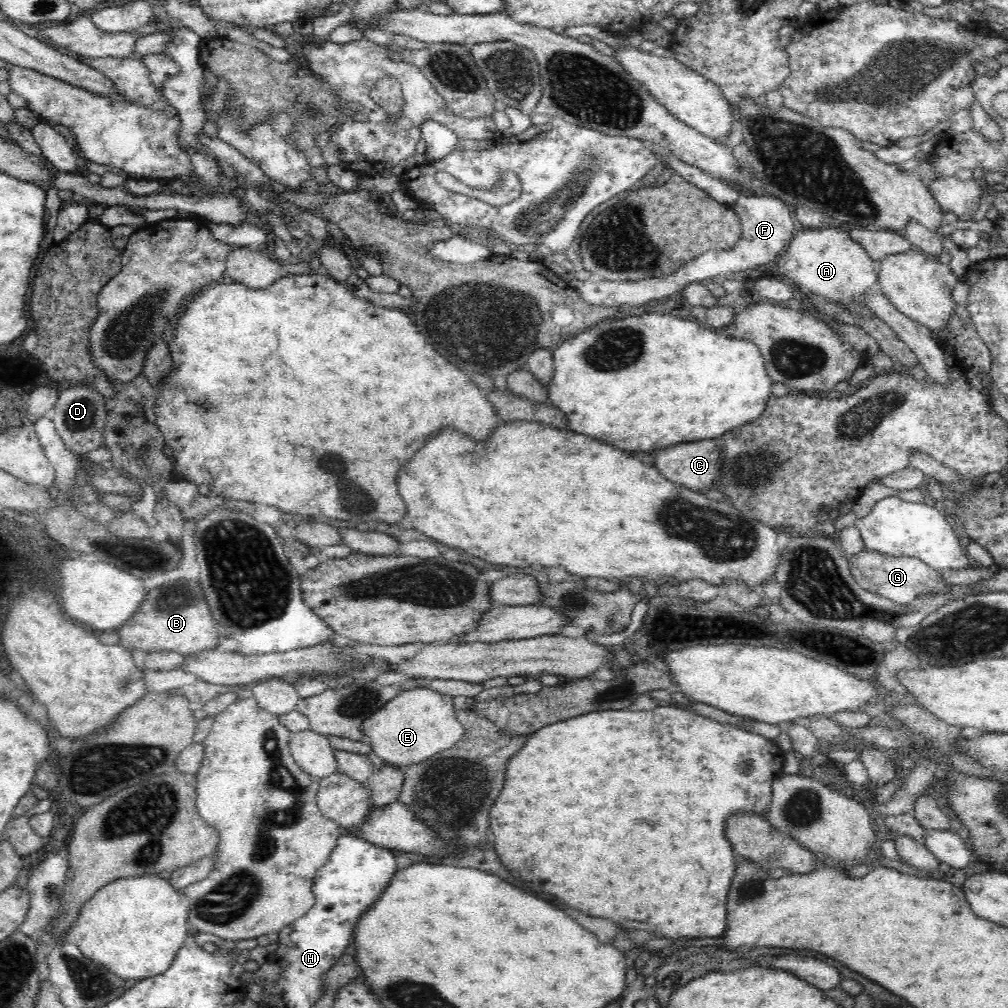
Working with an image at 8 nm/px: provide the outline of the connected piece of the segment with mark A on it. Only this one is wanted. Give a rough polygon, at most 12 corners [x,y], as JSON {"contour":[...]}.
{"contour":[[808,227],[778,272],[850,309],[879,261],[846,229]]}

